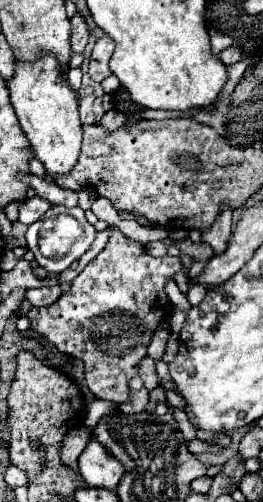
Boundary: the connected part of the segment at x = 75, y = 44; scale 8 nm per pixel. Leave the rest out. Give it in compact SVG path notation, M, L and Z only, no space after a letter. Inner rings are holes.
M70 19L72 21L72 35L70 35L70 45L72 45L72 51L84 51L86 43L88 43L88 25L84 19Z

